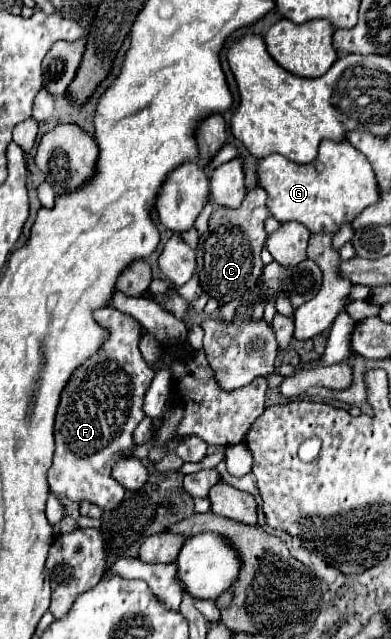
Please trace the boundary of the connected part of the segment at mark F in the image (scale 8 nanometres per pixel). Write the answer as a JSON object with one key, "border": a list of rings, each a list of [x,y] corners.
{"border":[[[102,307],[94,311],[94,321],[108,331],[108,337],[98,355],[86,359],[62,389],[54,421],[56,453],[48,471],[48,485],[54,495],[66,495],[76,503],[88,499],[104,511],[110,511],[124,497],[124,487],[110,477],[110,471],[112,465],[122,459],[122,449],[134,449],[132,433],[144,419],[142,401],[154,371],[136,347],[142,335],[136,319]]]}

